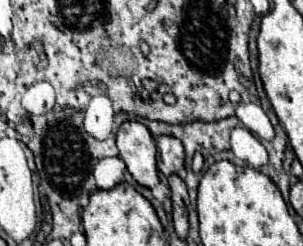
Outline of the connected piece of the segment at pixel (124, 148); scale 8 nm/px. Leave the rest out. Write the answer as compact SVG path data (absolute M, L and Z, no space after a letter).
M125 121L119 131L117 131L117 147L119 147L119 157L125 161L127 165L127 171L133 175L133 179L141 185L141 187L149 187L153 189L157 183L159 183L159 169L157 169L157 147L155 147L155 141L149 133L149 129L137 121Z

